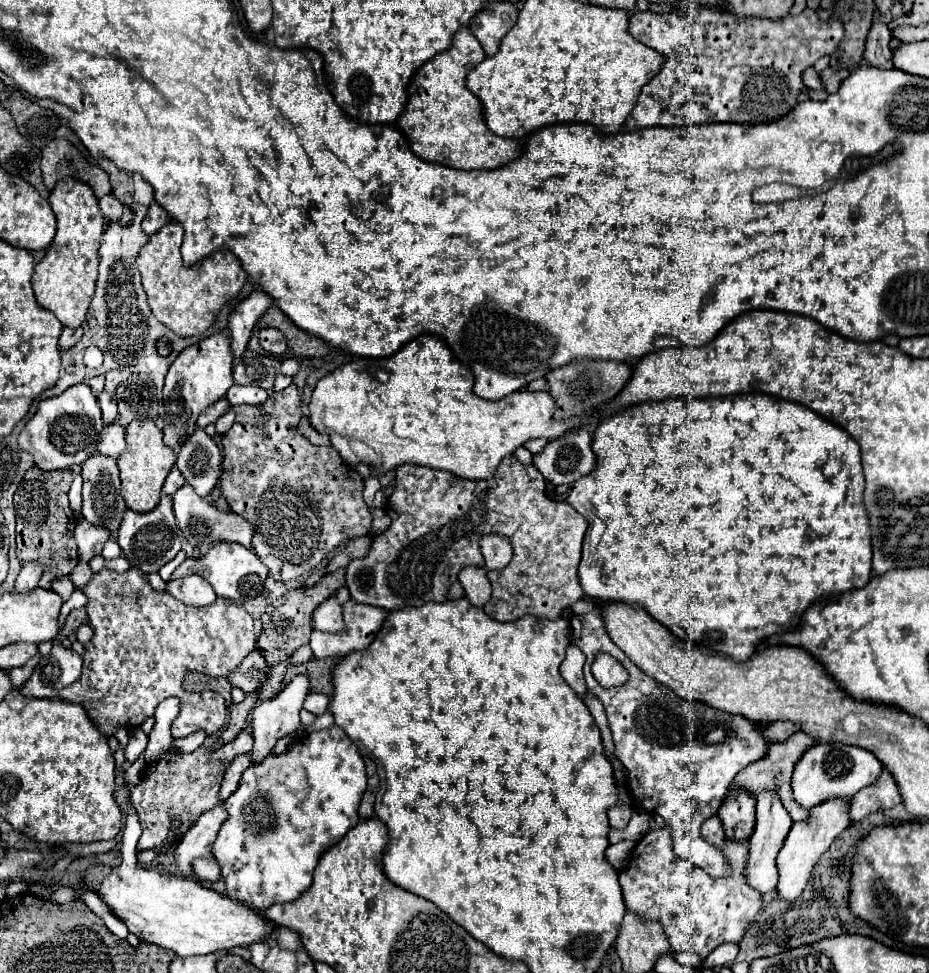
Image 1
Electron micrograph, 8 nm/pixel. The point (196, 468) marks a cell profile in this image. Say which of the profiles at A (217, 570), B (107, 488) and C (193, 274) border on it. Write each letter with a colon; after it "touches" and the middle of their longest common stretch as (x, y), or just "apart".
A: apart
B: apart
C: apart

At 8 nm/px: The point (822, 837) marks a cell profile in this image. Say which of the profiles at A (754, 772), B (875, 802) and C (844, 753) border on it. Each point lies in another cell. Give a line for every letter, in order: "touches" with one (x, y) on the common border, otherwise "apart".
A: touches (804, 821)
B: touches (847, 812)
C: touches (829, 799)

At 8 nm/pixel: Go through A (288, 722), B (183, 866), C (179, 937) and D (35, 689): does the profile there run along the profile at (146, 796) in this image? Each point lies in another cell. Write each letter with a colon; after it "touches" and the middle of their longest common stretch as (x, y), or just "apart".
A: touches (253, 741)
B: touches (197, 819)
C: touches (138, 819)
D: apart

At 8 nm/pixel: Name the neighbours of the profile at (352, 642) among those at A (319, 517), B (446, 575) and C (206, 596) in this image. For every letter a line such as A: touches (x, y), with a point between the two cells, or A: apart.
A: apart
B: touches (369, 604)
C: apart

